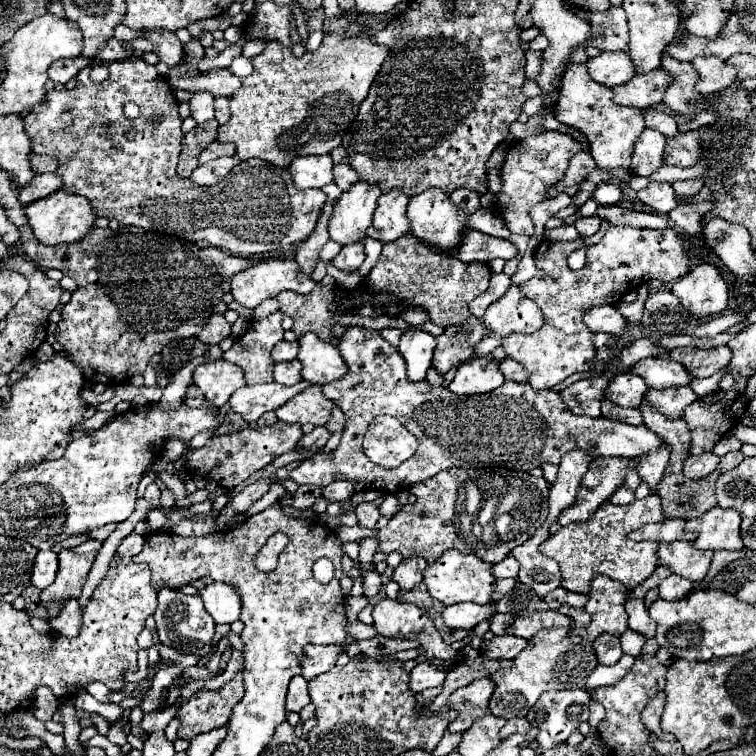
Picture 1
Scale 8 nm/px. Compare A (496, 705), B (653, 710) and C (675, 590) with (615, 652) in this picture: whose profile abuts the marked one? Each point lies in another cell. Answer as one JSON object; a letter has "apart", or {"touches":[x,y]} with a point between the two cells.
{"A":{"touches":[594,651]},"B":"apart","C":"apart"}

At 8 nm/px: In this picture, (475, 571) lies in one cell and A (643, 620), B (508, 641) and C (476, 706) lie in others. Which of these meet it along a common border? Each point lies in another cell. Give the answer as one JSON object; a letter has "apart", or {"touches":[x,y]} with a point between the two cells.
{"A":"apart","B":"apart","C":"apart"}

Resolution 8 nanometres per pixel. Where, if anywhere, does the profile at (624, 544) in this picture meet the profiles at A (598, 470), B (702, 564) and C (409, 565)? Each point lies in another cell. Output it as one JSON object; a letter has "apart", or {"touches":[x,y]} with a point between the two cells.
{"A":{"touches":[587,518]},"B":{"touches":[657,554]},"C":"apart"}

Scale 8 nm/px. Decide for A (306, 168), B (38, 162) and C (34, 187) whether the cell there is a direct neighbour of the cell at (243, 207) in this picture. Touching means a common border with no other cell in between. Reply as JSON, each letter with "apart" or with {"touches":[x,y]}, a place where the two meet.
{"A":{"touches":[298,187]},"B":{"touches":[49,157]},"C":{"touches":[61,179]}}

